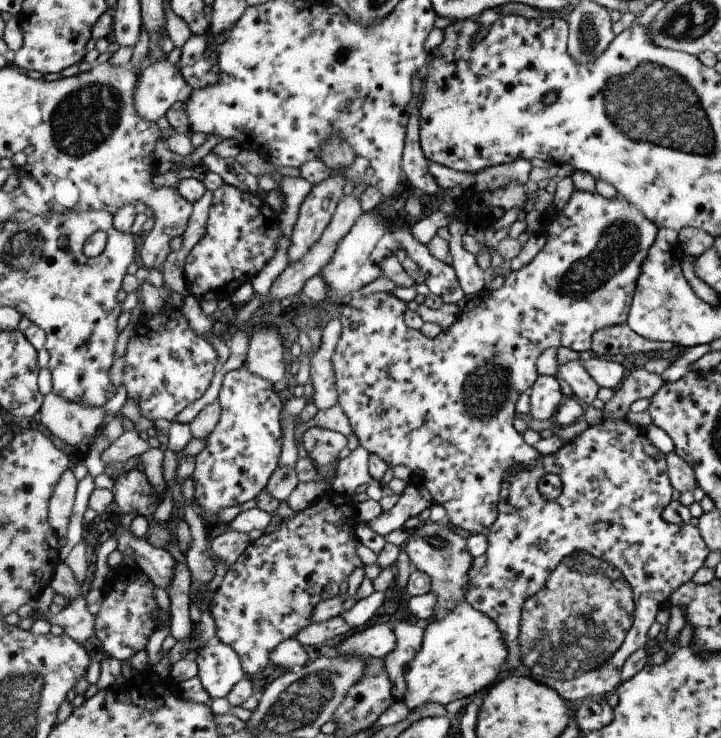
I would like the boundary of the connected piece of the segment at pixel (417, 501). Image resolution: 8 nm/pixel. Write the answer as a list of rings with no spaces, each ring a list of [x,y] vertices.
[[[409,484],[396,505],[370,524],[379,535],[387,536],[394,530],[404,529],[403,524],[409,518],[418,517],[433,504],[435,504],[434,499],[426,487]]]

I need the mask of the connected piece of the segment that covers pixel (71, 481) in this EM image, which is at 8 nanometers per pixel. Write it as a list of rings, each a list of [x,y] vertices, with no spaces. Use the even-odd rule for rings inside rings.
[[[72,470],[65,472],[50,502],[50,524],[57,530],[60,538],[68,538],[69,522],[74,516],[76,496],[80,480]]]

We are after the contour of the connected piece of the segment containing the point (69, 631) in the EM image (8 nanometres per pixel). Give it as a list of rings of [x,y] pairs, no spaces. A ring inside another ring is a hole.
[[[79,598],[63,607],[55,615],[52,615],[50,612],[41,615],[36,609],[31,618],[34,621],[47,620],[51,624],[58,625],[75,642],[78,641],[80,644],[83,644],[83,642],[95,635],[96,630],[96,616],[91,614],[85,600],[86,598]]]

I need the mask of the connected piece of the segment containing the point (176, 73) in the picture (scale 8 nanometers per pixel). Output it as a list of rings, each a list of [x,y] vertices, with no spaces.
[[[169,59],[153,63],[140,75],[135,100],[138,113],[144,120],[156,123],[162,116],[166,117],[172,107],[178,105],[187,88],[189,85],[179,64],[175,65]]]

